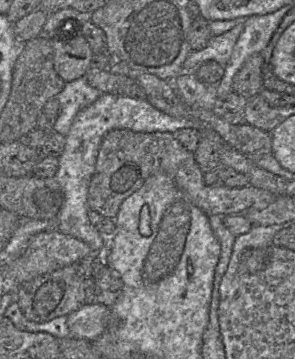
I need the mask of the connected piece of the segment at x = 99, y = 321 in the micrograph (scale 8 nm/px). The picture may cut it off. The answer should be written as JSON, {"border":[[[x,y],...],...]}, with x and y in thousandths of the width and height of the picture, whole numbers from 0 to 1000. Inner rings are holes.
{"border":[[[285,847],[231,877],[237,939],[315,953],[356,925],[369,877],[373,858],[349,847]]]}

